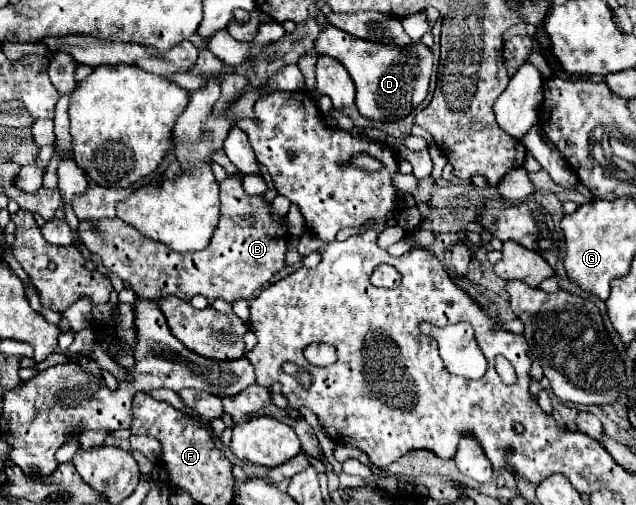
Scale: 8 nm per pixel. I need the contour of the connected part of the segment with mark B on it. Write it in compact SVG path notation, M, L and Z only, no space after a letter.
M235 172L221 182L221 220L211 244L203 252L187 252L187 256L179 256L177 252L171 252L171 248L163 248L157 240L143 240L135 228L119 218L81 220L79 236L89 252L95 252L103 260L107 270L129 284L139 298L147 300L157 300L159 296L191 300L195 294L201 294L207 298L209 306L213 306L217 298L233 304L235 300L253 298L277 272L287 268L287 218L273 216L273 208L269 218L265 196L247 196L241 172Z

